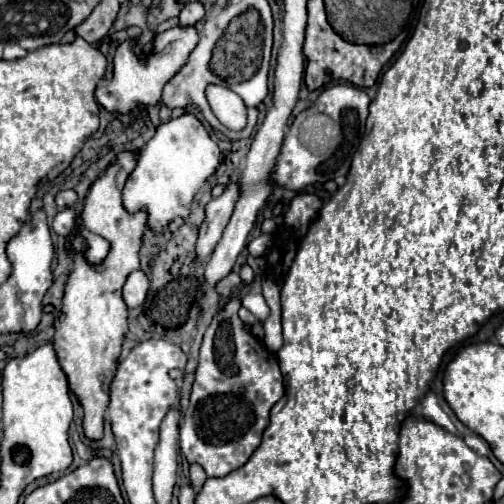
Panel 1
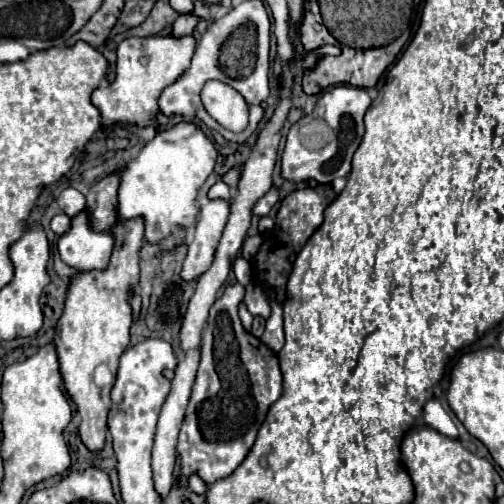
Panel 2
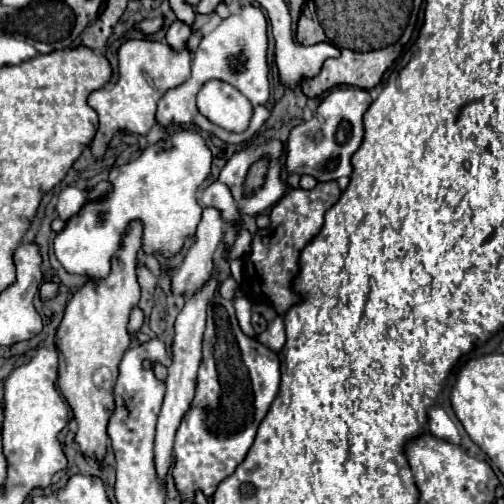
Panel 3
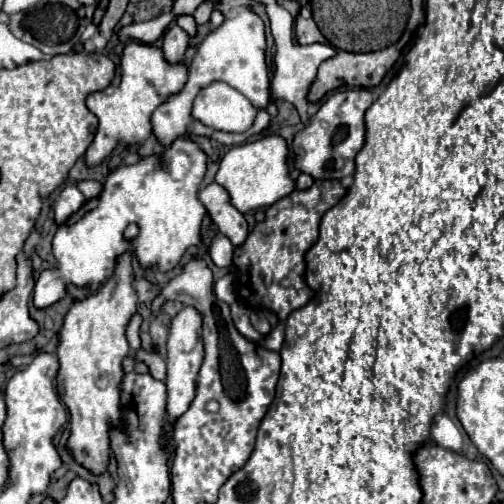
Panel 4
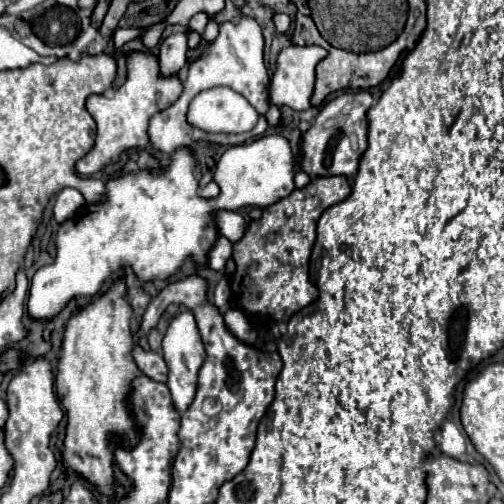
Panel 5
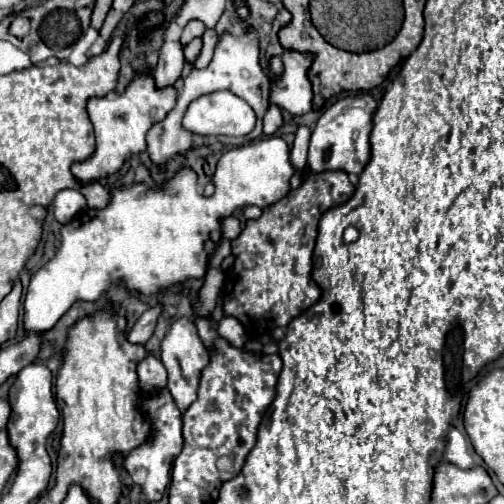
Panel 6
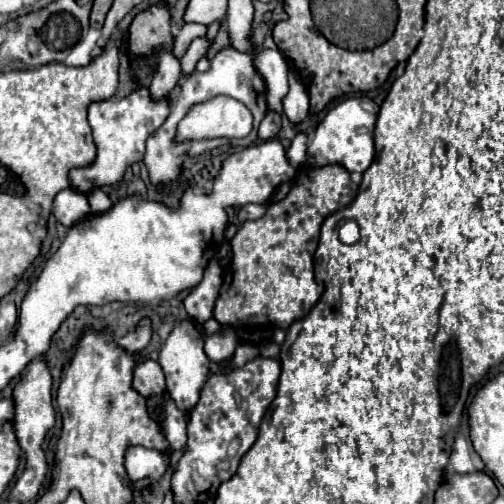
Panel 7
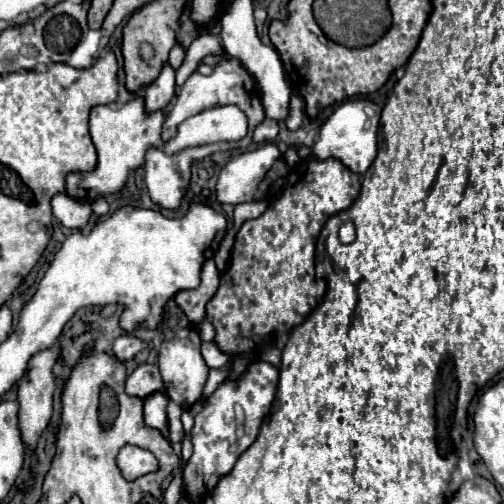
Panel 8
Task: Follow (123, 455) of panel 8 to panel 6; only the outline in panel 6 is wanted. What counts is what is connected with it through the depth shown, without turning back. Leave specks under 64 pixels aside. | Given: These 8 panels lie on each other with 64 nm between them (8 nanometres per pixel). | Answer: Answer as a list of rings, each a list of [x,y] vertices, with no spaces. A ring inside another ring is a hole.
[[[164,388],[156,394],[150,394],[142,400],[142,412],[148,416],[148,420],[152,422],[152,442],[134,448],[126,458],[124,458],[124,468],[128,470],[128,474],[132,476],[132,480],[136,484],[142,486],[142,494],[148,502],[152,500],[160,500],[166,486],[170,484],[170,468],[172,468],[172,460],[180,454],[182,446],[184,446],[184,438],[182,438],[182,412],[176,408],[170,392]]]

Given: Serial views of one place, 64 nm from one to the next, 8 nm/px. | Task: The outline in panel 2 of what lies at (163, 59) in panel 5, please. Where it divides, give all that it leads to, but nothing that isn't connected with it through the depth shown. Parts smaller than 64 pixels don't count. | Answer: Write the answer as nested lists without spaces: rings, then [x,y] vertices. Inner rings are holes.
[[[182,14],[182,16],[178,16],[178,18],[176,18],[176,22],[174,22],[174,26],[172,26],[170,36],[172,36],[172,38],[188,36],[188,34],[192,34],[192,30],[194,30],[194,26],[196,26],[196,24],[198,24],[198,18],[196,18],[194,14]]]

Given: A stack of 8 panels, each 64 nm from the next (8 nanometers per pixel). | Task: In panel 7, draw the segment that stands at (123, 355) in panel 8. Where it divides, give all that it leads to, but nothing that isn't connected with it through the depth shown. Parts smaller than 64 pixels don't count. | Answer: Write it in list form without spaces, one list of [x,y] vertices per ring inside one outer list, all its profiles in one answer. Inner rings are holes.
[[[144,318],[134,332],[128,332],[126,336],[118,338],[118,346],[128,354],[136,354],[144,350],[148,342],[150,342],[150,320],[148,318]]]

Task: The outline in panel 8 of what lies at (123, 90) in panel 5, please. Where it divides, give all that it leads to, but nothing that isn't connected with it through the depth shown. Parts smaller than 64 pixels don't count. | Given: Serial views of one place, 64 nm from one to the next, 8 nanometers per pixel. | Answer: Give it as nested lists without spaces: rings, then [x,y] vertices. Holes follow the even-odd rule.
[[[134,98],[122,108],[96,106],[90,112],[90,136],[98,152],[98,166],[92,172],[76,172],[66,178],[66,194],[80,202],[94,202],[100,196],[116,194],[124,190],[128,172],[144,166],[144,154],[148,148],[162,148],[160,128],[164,122],[162,112],[144,112],[144,100]]]

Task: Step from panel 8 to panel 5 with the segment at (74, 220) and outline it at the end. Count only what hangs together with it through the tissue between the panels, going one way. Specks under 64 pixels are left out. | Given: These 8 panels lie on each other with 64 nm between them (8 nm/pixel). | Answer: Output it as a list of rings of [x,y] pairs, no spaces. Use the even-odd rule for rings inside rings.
[[[64,188],[62,192],[58,192],[56,204],[54,204],[54,218],[56,218],[56,222],[62,224],[72,214],[76,214],[84,204],[86,204],[86,200],[84,200],[84,196],[78,190]]]

